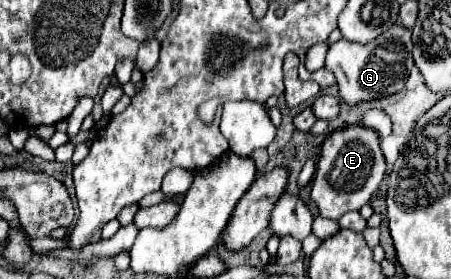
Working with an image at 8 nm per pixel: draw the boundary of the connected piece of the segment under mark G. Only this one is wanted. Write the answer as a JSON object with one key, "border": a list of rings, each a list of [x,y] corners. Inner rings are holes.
{"border":[[[392,25],[386,33],[378,35],[374,41],[370,43],[352,43],[346,39],[340,39],[338,43],[334,43],[326,55],[326,69],[334,73],[338,89],[340,89],[340,97],[354,105],[360,101],[370,101],[370,99],[380,99],[392,93],[398,93],[408,75],[410,69],[414,67],[412,61],[412,39],[410,39],[410,31],[402,25]]]}

